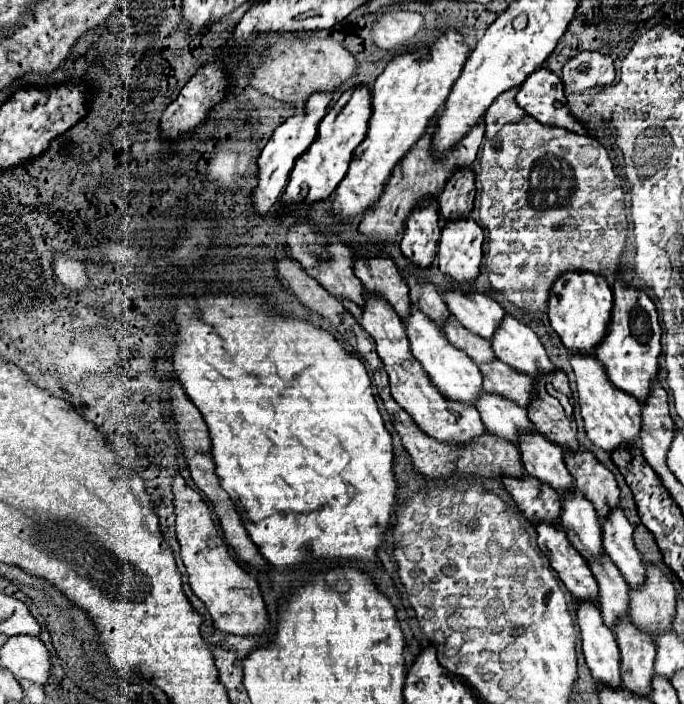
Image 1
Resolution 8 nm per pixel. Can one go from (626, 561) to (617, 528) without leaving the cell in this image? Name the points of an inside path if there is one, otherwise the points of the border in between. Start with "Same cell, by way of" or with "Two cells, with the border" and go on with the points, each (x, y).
Same cell, by way of (632, 562)

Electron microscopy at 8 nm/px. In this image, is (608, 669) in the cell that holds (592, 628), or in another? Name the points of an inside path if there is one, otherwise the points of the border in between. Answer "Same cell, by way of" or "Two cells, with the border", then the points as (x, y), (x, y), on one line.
Same cell, by way of (607, 666)

